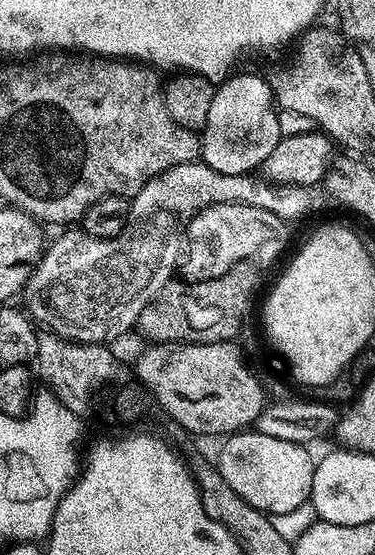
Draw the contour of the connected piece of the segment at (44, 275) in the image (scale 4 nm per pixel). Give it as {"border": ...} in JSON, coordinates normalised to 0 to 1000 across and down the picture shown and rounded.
{"border":[[[533,288],[491,292],[416,314],[349,359],[344,402],[325,411],[323,422],[301,429],[248,429],[216,411],[184,411],[176,413],[184,414],[176,422],[157,423],[133,443],[128,438],[117,445],[61,524],[75,564],[101,582],[123,580],[131,586],[123,589],[136,591],[139,600],[189,616],[288,618],[288,609],[312,609],[341,595],[352,596],[371,562],[445,510],[464,506],[477,486],[477,467],[488,458],[488,423],[528,378],[568,366],[637,364],[669,368],[680,375],[712,375],[712,382],[733,382],[733,389],[752,393],[760,402],[784,404],[800,393],[819,391],[845,371],[837,344],[821,335],[736,337],[704,326],[696,330],[675,319],[680,317],[672,312],[573,310],[573,303]]]}

